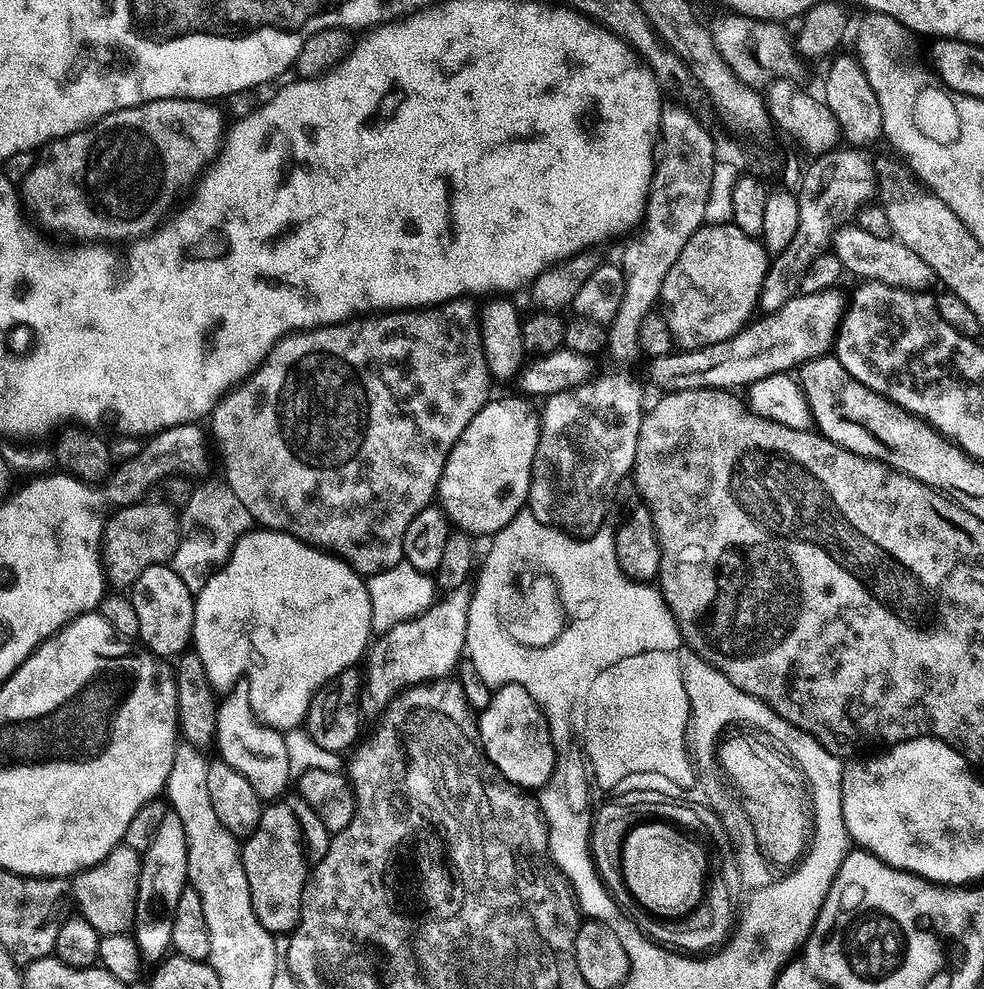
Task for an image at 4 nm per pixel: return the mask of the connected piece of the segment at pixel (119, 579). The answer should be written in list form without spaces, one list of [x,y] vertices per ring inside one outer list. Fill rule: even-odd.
[[[141,502],[139,504],[131,504],[125,508],[116,508],[113,516],[107,517],[104,525],[104,538],[102,541],[102,563],[106,573],[106,580],[109,585],[112,584],[113,589],[128,590],[140,574],[147,567],[155,564],[168,564],[175,553],[175,548],[179,544],[180,538],[180,518],[177,509],[168,502],[163,504],[148,504],[149,502]],[[140,520],[145,520],[148,524],[160,524],[160,528],[140,528]]]

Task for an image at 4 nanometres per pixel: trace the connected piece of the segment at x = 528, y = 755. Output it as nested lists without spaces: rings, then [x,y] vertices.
[[[517,684],[495,689],[487,706],[479,709],[480,747],[488,760],[507,780],[525,790],[539,790],[548,783],[556,768],[556,751],[542,710]]]

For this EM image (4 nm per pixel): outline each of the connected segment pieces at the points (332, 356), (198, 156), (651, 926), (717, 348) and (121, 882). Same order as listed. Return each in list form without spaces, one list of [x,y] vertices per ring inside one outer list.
[[[468,298],[447,300],[445,304],[433,304],[430,308],[402,308],[360,314],[340,324],[322,324],[289,332],[265,354],[264,361],[257,364],[247,378],[217,400],[211,410],[210,421],[212,436],[216,439],[216,448],[224,463],[222,479],[246,506],[260,528],[285,532],[304,544],[331,552],[365,578],[382,570],[390,570],[404,560],[406,526],[410,526],[420,511],[437,499],[448,455],[454,450],[458,438],[462,438],[462,430],[470,426],[470,418],[474,418],[474,414],[478,414],[478,410],[488,403],[488,391],[494,387],[492,375],[486,366],[486,354],[482,350],[478,308],[472,303]]]
[[[155,100],[106,114],[98,123],[83,128],[81,132],[50,141],[44,145],[36,165],[22,181],[23,207],[28,207],[36,215],[42,227],[64,236],[77,236],[84,240],[80,242],[136,242],[151,237],[155,233],[152,231],[160,223],[161,227],[173,211],[172,203],[179,198],[180,192],[188,187],[191,189],[221,154],[226,140],[226,116],[216,106],[206,100]]]
[[[616,805],[610,808],[597,807],[592,821],[592,860],[596,863],[596,872],[602,878],[602,882],[608,887],[608,893],[614,898],[614,902],[626,914],[630,914],[636,927],[644,933],[648,939],[659,937],[662,940],[668,940],[672,945],[685,948],[698,948],[704,951],[715,943],[712,936],[720,936],[720,932],[712,932],[712,920],[724,920],[728,916],[730,906],[728,902],[704,902],[700,904],[695,911],[688,913],[686,918],[681,919],[661,919],[652,915],[644,907],[637,905],[635,897],[631,895],[627,884],[623,878],[623,870],[620,865],[620,854],[623,846],[618,846],[618,842],[624,842],[622,830],[628,824],[630,814],[624,808],[618,808]]]
[[[828,292],[793,294],[786,306],[765,315],[764,321],[746,326],[726,342],[651,357],[648,372],[661,393],[691,388],[737,390],[779,372],[791,373],[797,366],[825,355],[833,347],[838,324],[835,319],[828,320],[828,298]]]
[[[122,842],[102,862],[83,868],[71,877],[74,908],[101,936],[127,933],[132,927],[132,916],[136,913],[138,878],[140,877],[141,853],[130,850]]]

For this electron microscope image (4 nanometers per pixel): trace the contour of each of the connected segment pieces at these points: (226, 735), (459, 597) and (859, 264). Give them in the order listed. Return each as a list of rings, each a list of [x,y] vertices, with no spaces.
[[[233,687],[225,696],[228,697],[225,700],[223,697],[216,706],[216,738],[214,748],[220,751],[217,752],[219,759],[226,761],[230,766],[234,766],[234,770],[238,770],[238,774],[242,774],[242,778],[246,778],[246,782],[250,782],[250,786],[254,786],[254,794],[258,794],[261,801],[271,802],[285,795],[287,788],[284,787],[287,784],[289,787],[290,781],[294,776],[292,760],[288,757],[288,744],[284,741],[285,733],[281,729],[272,728],[269,724],[264,724],[258,719],[250,706],[247,687]]]
[[[471,585],[454,587],[445,591],[442,600],[433,601],[430,607],[417,614],[415,617],[394,625],[390,631],[381,633],[369,647],[364,659],[362,689],[360,691],[360,710],[363,717],[379,717],[387,711],[388,705],[395,698],[409,688],[420,684],[432,683],[433,680],[441,680],[449,677],[456,668],[465,653],[466,626],[469,624],[469,608],[472,601]]]
[[[845,222],[836,228],[836,230],[832,234],[832,243],[830,245],[830,250],[838,258],[838,262],[842,262],[845,273],[851,274],[851,272],[853,272],[854,275],[860,276],[856,278],[861,278],[863,281],[878,280],[883,284],[895,284],[897,286],[924,286],[927,285],[924,283],[926,283],[927,280],[930,280],[930,273],[928,267],[926,266],[926,262],[922,262],[922,258],[918,258],[918,254],[914,254],[914,250],[910,250],[910,246],[906,246],[900,240],[897,240],[892,236],[888,236],[886,238],[878,238],[877,235],[870,234],[869,231],[860,228],[859,225],[855,222]]]

